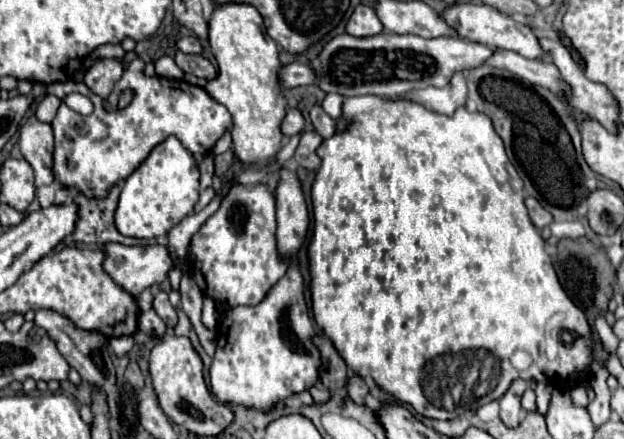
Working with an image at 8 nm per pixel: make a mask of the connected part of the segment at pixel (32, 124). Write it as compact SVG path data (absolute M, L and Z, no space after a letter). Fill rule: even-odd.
M30 116L20 126L20 152L26 158L26 162L34 168L36 186L52 184L52 150L54 150L54 138L52 128L46 122L40 122L36 116Z

